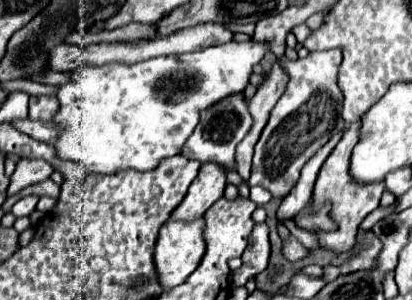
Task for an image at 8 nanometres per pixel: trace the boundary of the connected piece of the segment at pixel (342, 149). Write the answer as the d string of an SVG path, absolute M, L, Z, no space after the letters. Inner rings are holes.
M355 121L355 123L351 123L347 127L343 139L337 143L337 147L333 149L333 153L323 163L323 167L319 171L319 177L317 177L317 183L315 183L315 189L313 189L313 197L315 197L313 203L315 203L315 207L321 207L323 203L331 203L333 205L331 217L339 225L339 229L331 231L331 233L317 233L315 237L323 243L325 249L331 249L335 253L343 253L343 251L351 249L351 245L355 243L355 235L357 235L357 229L359 229L361 221L371 211L375 211L379 207L379 199L383 195L383 181L377 181L377 183L359 183L349 173L351 151L357 145L359 139L361 139L361 121Z

